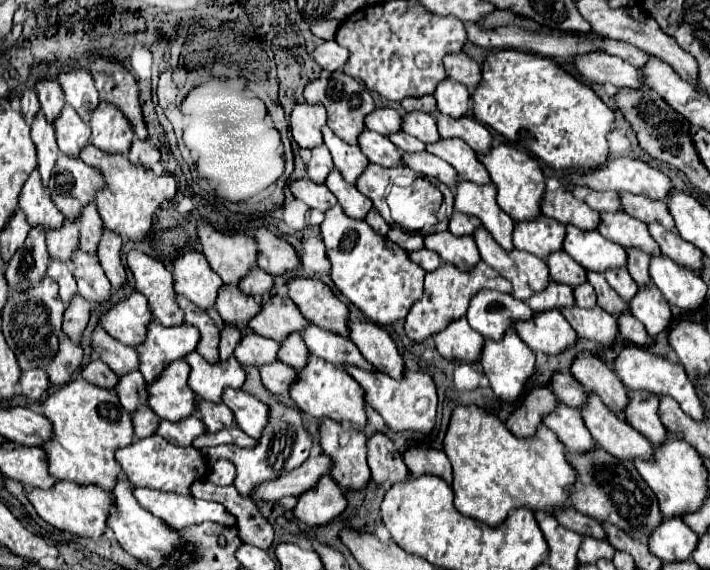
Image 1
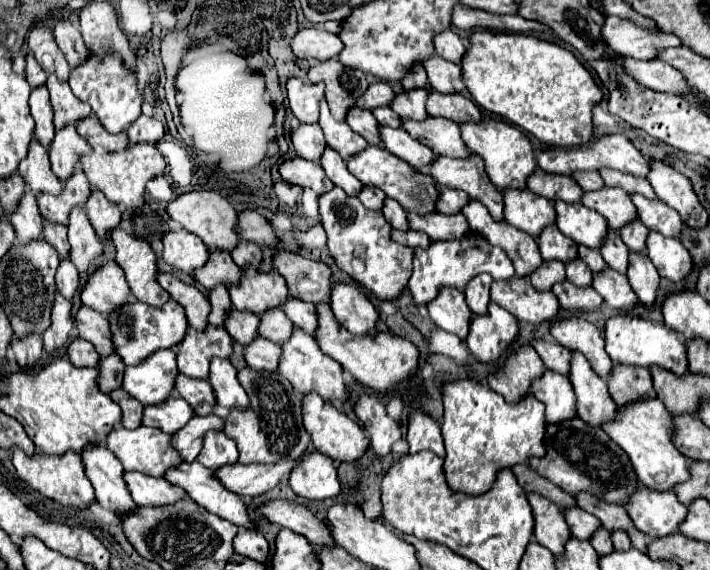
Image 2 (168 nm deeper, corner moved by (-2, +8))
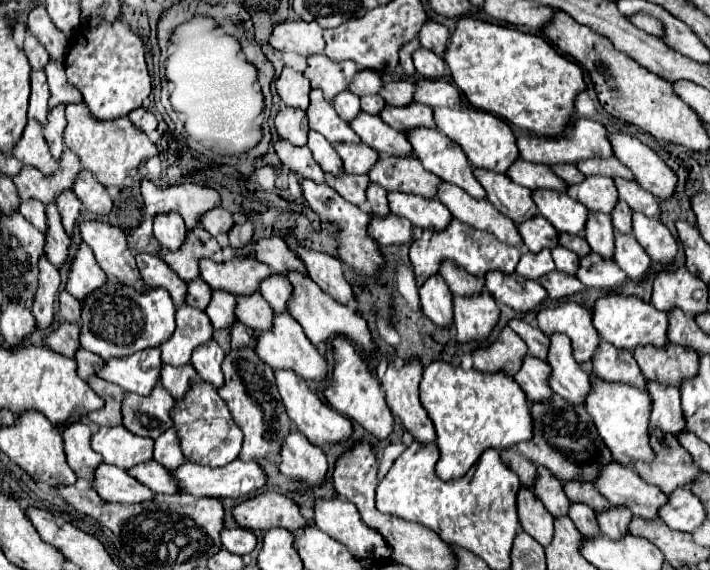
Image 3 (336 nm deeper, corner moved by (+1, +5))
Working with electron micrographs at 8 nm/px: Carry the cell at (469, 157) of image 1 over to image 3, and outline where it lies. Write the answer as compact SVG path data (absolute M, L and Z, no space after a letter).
M410 104L410 106L406 106L406 110L402 110L398 106L384 106L380 118L398 132L408 132L414 128L436 130L434 110L430 106L422 106L422 104Z

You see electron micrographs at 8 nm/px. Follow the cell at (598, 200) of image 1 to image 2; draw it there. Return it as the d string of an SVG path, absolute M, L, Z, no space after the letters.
M579 171L577 175L571 175L571 177L581 185L583 191L597 191L605 185L597 171Z

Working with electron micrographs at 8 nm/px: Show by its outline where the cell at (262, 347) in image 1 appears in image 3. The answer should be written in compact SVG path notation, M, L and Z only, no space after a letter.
M214 290L210 306L206 308L206 314L208 314L208 318L216 330L224 330L224 328L230 330L236 322L234 308L236 308L236 298L232 294Z

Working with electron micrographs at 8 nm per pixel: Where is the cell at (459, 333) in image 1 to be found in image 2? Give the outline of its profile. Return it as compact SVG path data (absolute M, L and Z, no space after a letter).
M441 287L441 295L437 295L433 303L427 303L427 309L433 323L439 329L455 333L459 339L467 337L469 319L473 313L469 311L461 291L453 291L451 287Z

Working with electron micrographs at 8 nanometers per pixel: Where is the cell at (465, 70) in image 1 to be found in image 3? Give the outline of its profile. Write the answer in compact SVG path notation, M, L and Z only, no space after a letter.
M426 22L420 30L420 42L424 48L432 50L438 56L444 56L448 42L450 42L450 32L446 26L436 24L436 22Z

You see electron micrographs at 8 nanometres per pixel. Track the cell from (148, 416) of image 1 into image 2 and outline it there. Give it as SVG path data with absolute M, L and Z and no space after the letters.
M123 389L111 391L109 397L121 407L121 411L123 411L123 419L121 419L121 423L123 423L125 429L135 429L135 427L141 425L143 405L137 403L137 399L133 399L133 397L131 397L127 391L123 391Z

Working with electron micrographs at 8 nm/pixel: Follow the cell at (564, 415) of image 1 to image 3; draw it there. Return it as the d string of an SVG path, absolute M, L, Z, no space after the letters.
M526 356L520 372L514 376L514 380L526 390L528 400L534 402L548 402L552 398L552 388L548 384L550 380L550 366L534 356Z

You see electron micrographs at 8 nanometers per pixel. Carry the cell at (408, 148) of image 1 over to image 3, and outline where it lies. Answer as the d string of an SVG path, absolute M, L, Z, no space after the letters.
M374 94L374 96L366 96L366 98L362 98L360 102L362 102L362 110L368 112L368 114L374 114L374 116L378 116L378 114L382 112L382 108L386 106L378 94Z

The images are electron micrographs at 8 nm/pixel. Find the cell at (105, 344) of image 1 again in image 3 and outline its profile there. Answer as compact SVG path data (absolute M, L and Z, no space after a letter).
M60 292L60 296L58 296L58 316L66 322L80 322L82 304L74 296L70 296L68 292Z

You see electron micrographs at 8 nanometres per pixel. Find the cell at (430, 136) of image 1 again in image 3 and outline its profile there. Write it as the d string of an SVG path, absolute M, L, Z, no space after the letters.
M398 80L398 82L384 82L380 96L384 98L386 104L390 106L410 106L410 102L414 102L414 84L408 80Z

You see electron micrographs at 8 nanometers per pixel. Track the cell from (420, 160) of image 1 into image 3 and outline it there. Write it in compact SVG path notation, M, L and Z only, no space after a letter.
M362 114L350 122L352 130L362 138L362 142L374 150L380 152L380 156L400 156L400 158L406 158L412 154L412 144L410 140L390 128L386 122L382 122L382 118L374 118L370 114Z

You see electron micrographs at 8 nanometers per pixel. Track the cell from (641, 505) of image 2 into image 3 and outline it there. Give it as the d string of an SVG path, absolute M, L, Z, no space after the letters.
M610 462L602 470L596 488L608 498L612 506L628 508L634 516L644 520L658 520L658 510L668 502L668 496L656 486L646 484L634 470Z

